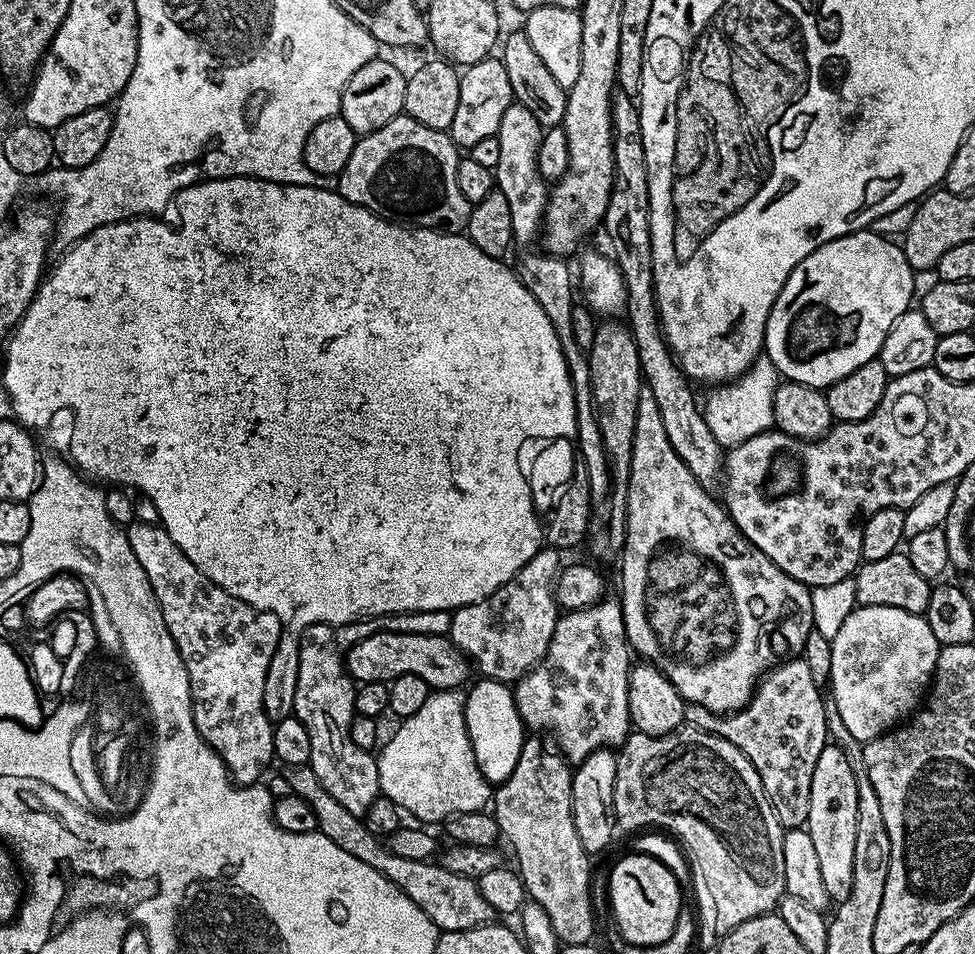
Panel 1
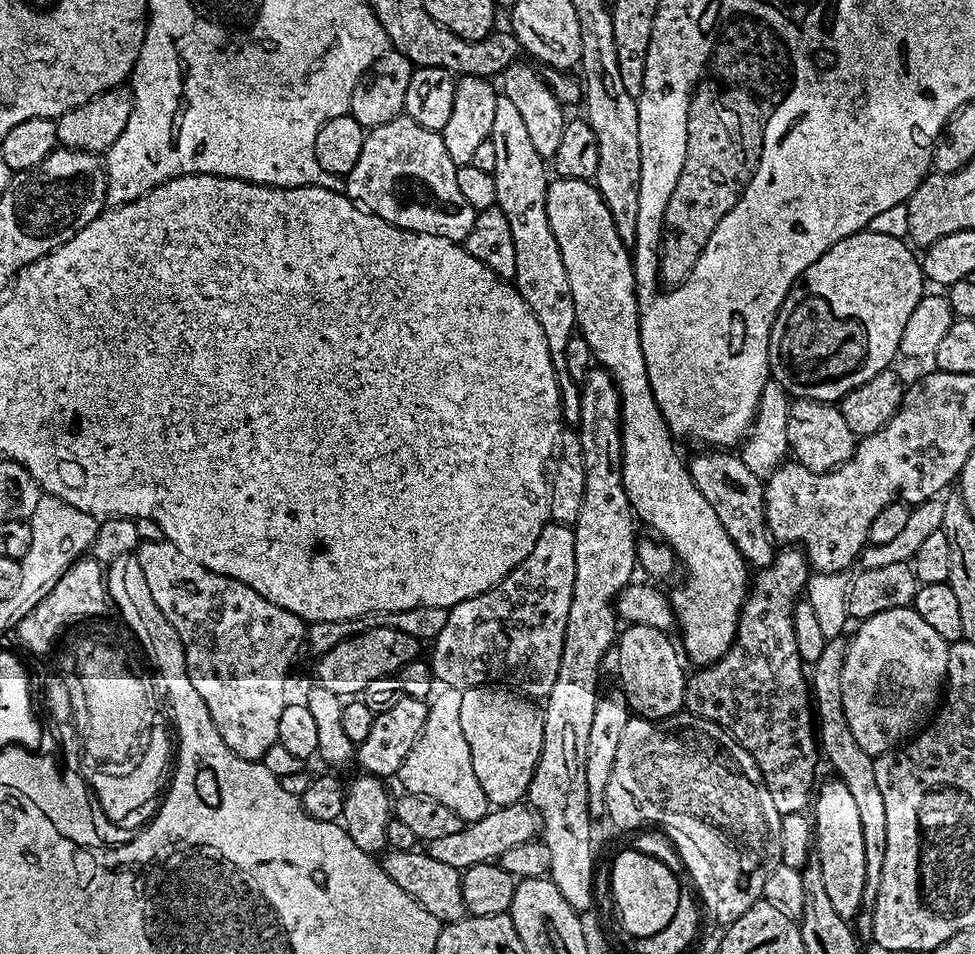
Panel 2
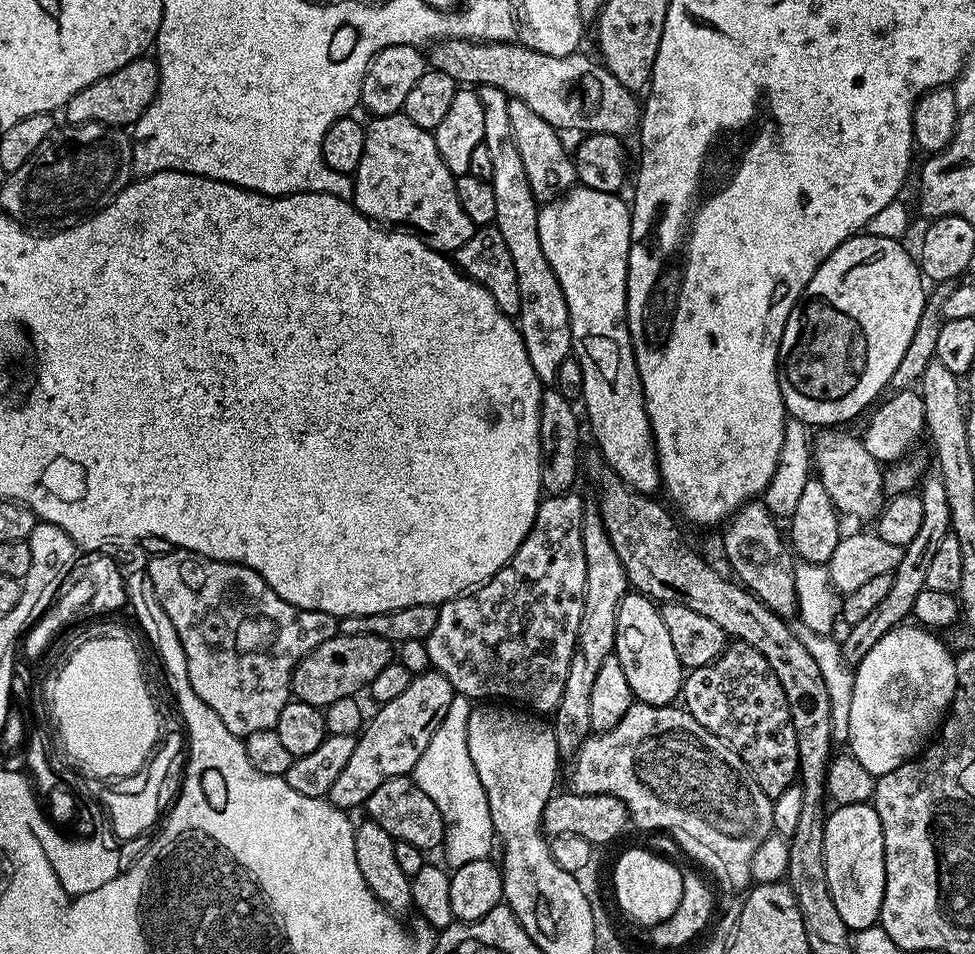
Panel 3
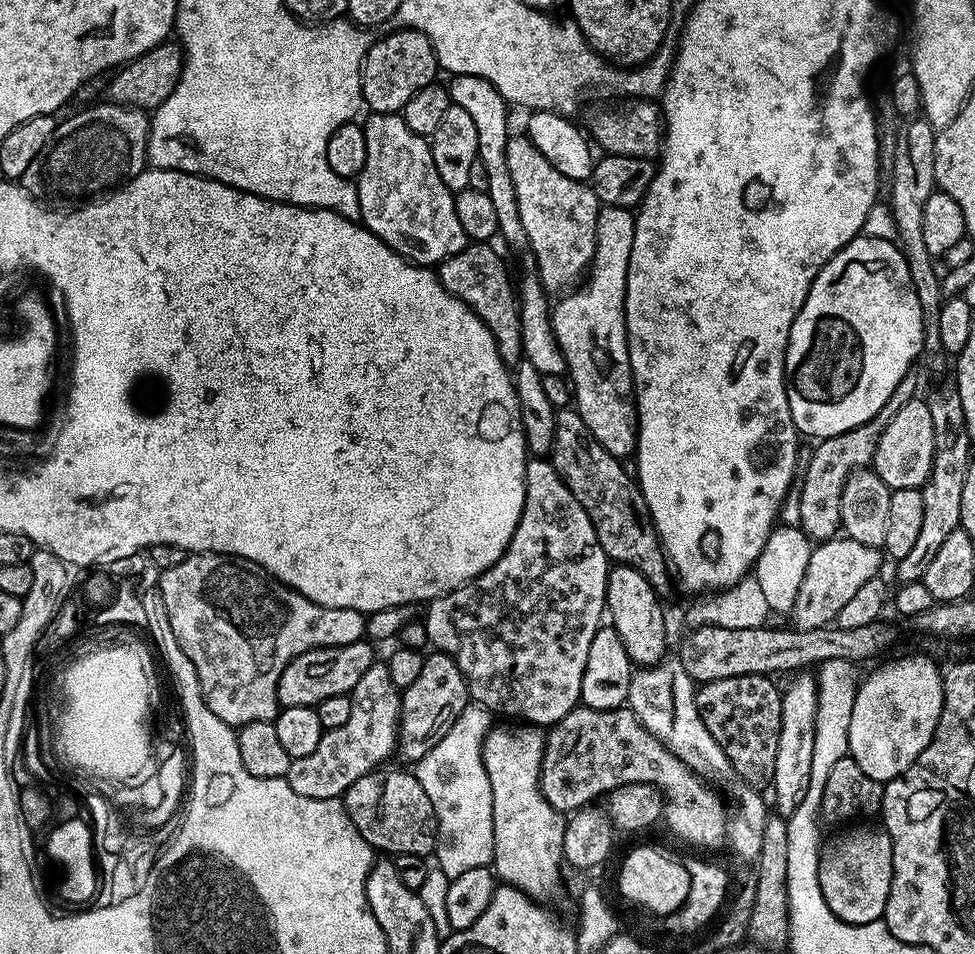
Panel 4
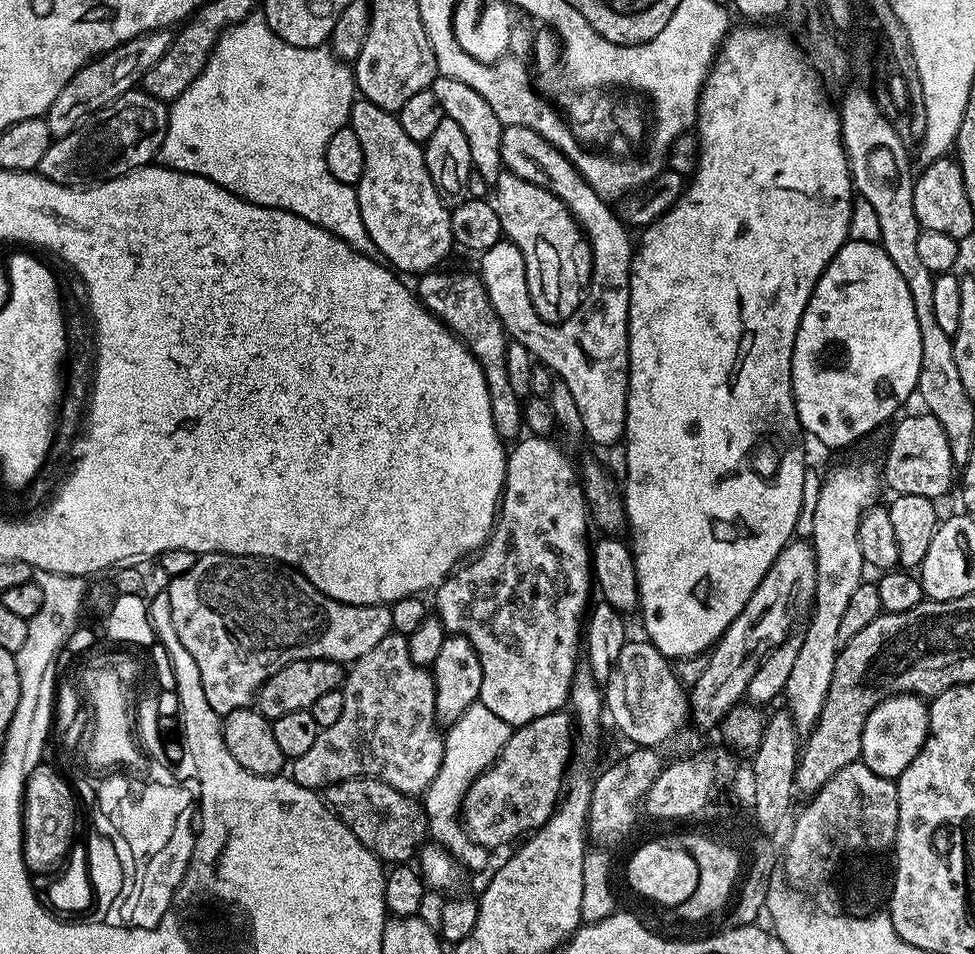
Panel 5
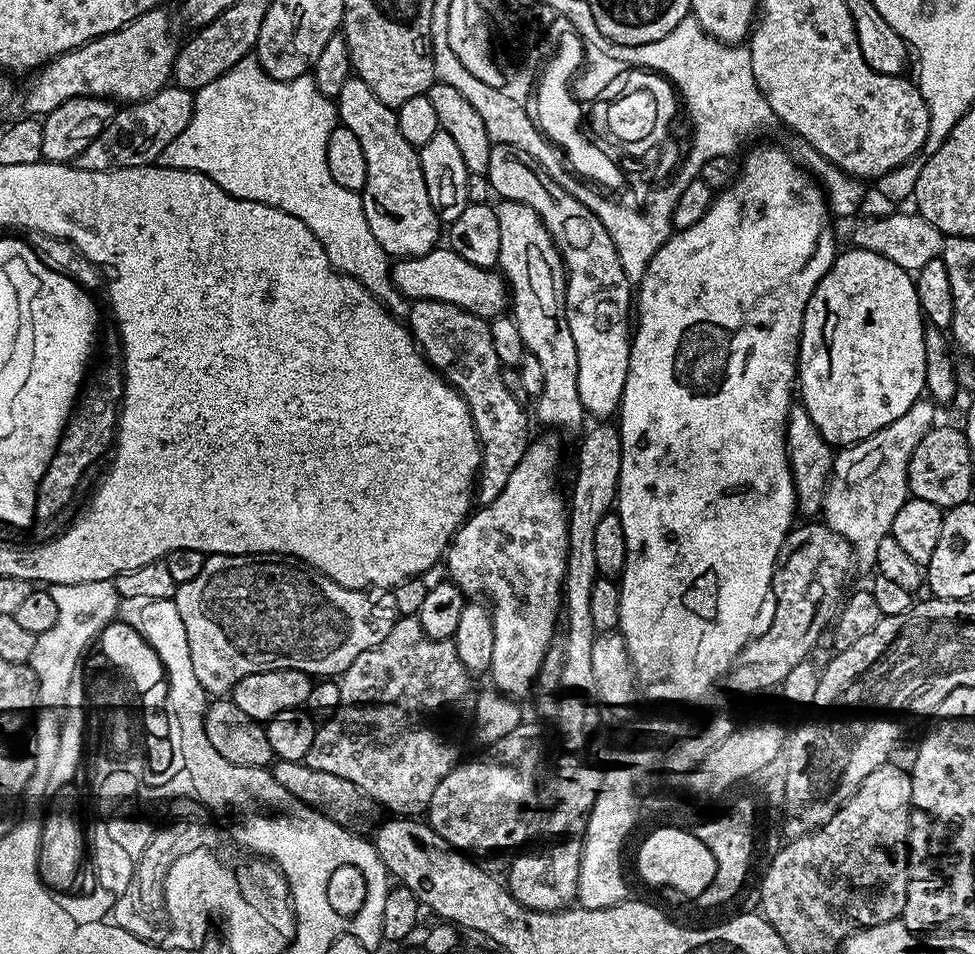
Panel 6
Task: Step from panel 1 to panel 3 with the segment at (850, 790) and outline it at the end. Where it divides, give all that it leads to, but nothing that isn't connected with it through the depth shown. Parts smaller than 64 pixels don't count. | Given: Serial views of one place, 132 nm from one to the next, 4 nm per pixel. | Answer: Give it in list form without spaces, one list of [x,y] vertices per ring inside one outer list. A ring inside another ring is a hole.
[[[842,804],[833,807],[824,821],[826,838],[826,882],[842,922],[853,933],[871,928],[879,921],[886,890],[886,858],[882,822],[875,807],[867,804]]]

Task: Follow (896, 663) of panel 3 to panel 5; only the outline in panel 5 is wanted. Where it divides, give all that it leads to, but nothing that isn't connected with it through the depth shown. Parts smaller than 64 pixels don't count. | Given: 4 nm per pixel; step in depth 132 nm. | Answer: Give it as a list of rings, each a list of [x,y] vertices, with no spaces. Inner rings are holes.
[[[902,692],[898,696],[891,696],[874,710],[866,718],[862,726],[862,746],[860,747],[860,760],[874,774],[882,774],[882,778],[896,780],[918,758],[922,746],[928,737],[928,704],[919,696],[911,692]]]

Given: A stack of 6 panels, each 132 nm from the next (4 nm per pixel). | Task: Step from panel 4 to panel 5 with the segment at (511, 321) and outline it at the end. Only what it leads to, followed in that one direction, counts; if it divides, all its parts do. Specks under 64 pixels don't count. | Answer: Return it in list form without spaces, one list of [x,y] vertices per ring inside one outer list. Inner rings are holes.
[[[433,270],[423,273],[417,279],[420,281],[414,284],[414,291],[420,297],[425,310],[436,315],[468,347],[472,357],[482,366],[496,432],[505,441],[515,441],[525,425],[521,397],[514,394],[514,389],[510,386],[510,377],[506,374],[506,350],[510,337],[505,332],[498,314],[494,314],[494,306],[490,306],[486,286],[480,281],[479,275],[475,271],[444,271]]]

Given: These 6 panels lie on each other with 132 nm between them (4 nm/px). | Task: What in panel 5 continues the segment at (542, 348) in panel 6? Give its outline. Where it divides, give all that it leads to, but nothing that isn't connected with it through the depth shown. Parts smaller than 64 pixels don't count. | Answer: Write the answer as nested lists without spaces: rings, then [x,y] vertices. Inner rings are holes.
[[[502,170],[498,174],[498,182],[494,185],[490,202],[498,214],[501,233],[516,244],[518,250],[522,250],[526,286],[534,302],[534,310],[547,324],[560,324],[580,309],[581,299],[585,295],[589,280],[592,279],[592,246],[588,243],[580,225],[572,217],[571,210],[553,194],[551,188],[543,183],[535,184],[534,181],[520,175],[524,174]]]

